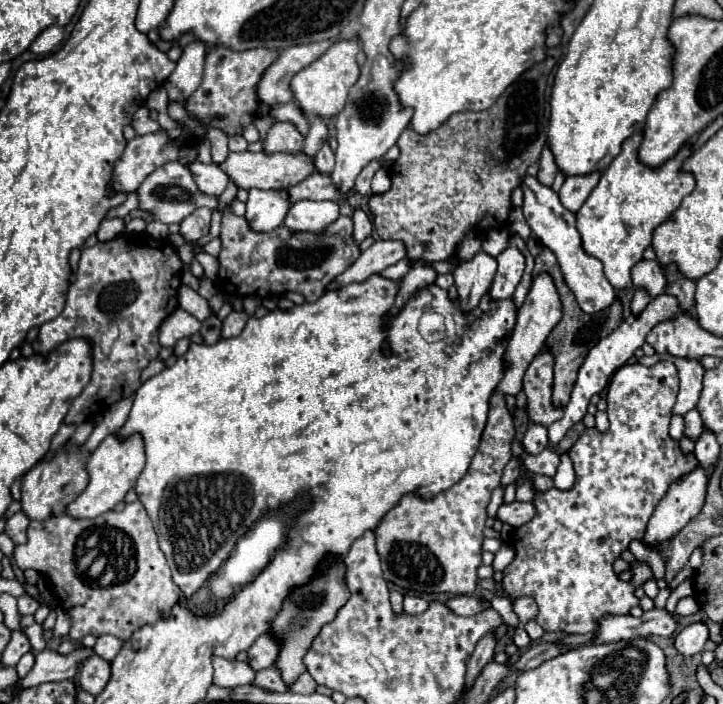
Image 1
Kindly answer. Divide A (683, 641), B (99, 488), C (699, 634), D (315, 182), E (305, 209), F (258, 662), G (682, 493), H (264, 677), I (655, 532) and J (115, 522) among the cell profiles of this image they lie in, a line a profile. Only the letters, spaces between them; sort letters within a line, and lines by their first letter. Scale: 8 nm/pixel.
A C
B
D
E
F
G I
H
J

